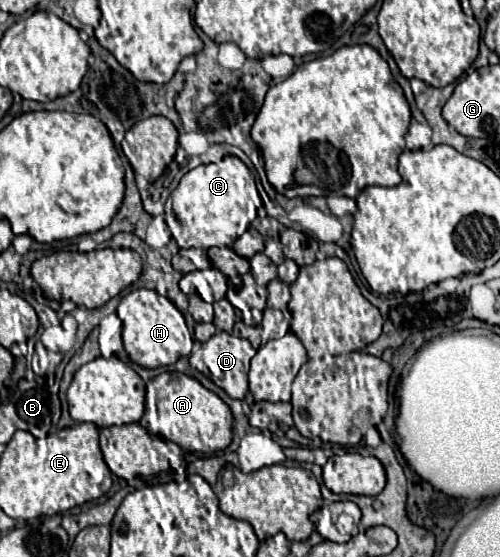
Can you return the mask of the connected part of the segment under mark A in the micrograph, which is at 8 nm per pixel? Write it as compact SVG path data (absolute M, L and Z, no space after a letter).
M161 372L146 386L145 413L141 426L155 436L175 442L187 452L214 454L231 444L233 416L229 406L195 378L181 372Z

